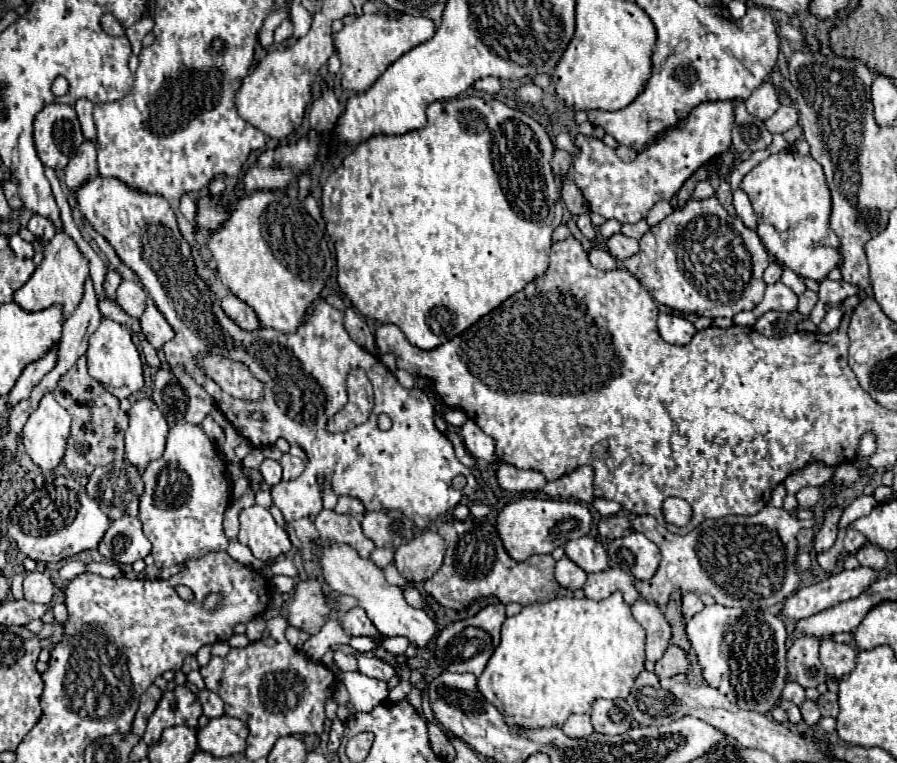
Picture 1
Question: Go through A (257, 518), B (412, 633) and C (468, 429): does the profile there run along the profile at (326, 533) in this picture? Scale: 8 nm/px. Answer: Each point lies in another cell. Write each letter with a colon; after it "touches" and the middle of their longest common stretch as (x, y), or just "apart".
A: apart
B: touches (349, 546)
C: apart

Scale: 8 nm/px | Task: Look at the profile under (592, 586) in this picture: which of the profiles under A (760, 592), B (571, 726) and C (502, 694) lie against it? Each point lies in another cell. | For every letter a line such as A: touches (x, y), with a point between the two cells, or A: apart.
A: touches (636, 588)
B: apart
C: touches (609, 595)

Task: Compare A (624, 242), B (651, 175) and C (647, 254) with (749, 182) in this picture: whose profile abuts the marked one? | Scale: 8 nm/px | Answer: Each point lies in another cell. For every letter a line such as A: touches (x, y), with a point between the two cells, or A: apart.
A: apart
B: apart
C: touches (763, 243)

